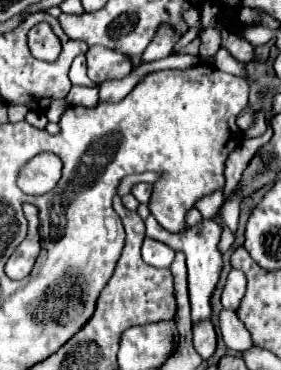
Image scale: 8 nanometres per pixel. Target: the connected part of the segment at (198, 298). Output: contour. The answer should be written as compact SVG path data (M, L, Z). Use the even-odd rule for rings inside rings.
M152 217L146 221L146 235L170 245L174 251L182 251L186 255L186 267L188 267L188 291L190 291L190 305L192 305L192 321L208 319L210 317L210 295L218 283L220 269L222 269L222 255L218 251L218 241L222 235L222 225L212 219L202 219L182 233L170 233L164 227L160 227Z

